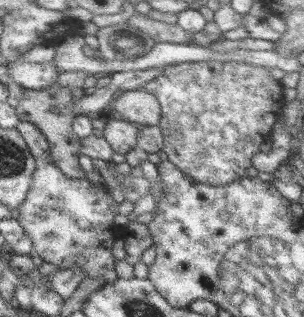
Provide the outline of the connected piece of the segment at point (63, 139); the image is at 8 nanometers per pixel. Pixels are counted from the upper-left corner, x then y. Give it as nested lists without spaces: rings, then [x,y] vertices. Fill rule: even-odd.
[[[55,82],[41,91],[26,91],[23,89],[22,97],[16,110],[20,121],[34,124],[49,144],[49,154],[53,166],[57,167],[68,179],[85,178],[85,172],[77,163],[77,155],[80,153],[80,138],[71,129],[71,122],[77,116],[69,106],[84,98],[84,93],[77,87],[64,87]]]

